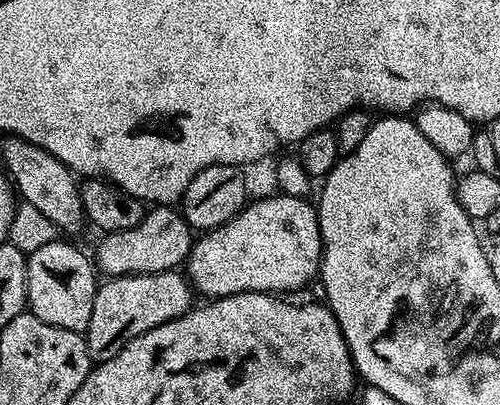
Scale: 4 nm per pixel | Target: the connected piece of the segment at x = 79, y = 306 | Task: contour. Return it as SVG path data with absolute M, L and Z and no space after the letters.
M57 238L37 246L27 256L27 308L41 322L83 334L89 326L89 314L93 314L97 269L88 253L86 256L63 240L66 239Z

